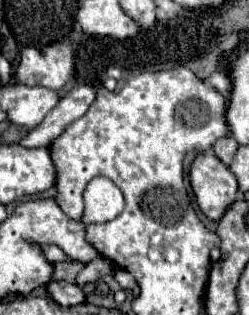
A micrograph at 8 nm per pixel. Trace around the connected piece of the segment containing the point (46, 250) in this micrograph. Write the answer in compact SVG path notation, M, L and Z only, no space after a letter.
M44 245L44 247L42 247L42 253L44 253L44 257L46 257L50 263L66 261L66 259L68 259L68 255L66 255L60 247L56 247L56 245Z

